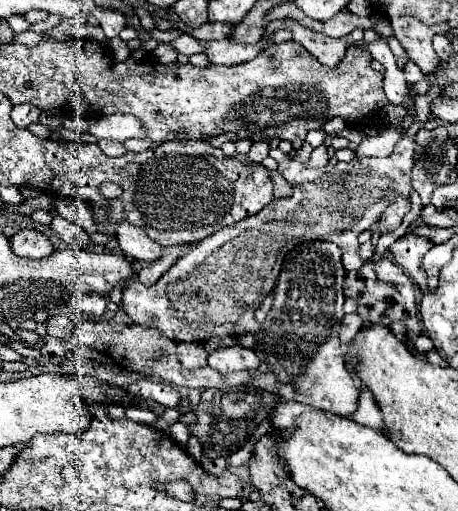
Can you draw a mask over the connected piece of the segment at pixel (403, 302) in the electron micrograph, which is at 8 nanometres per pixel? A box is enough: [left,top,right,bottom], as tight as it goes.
[344,256,422,342]

